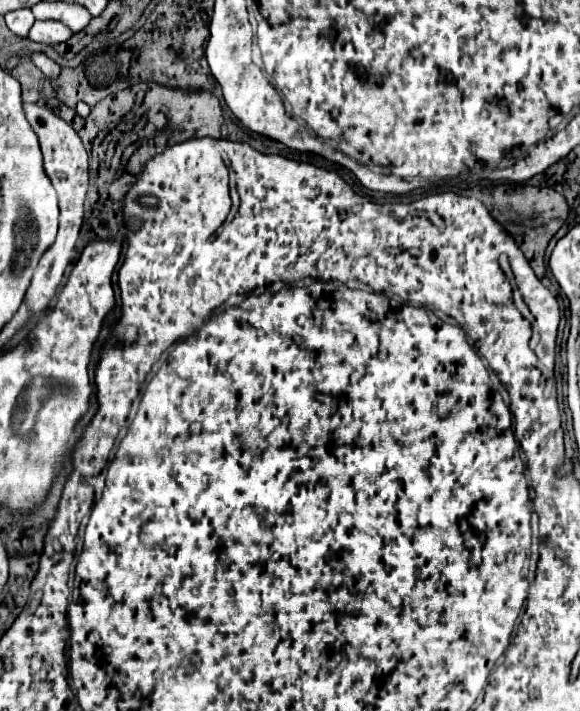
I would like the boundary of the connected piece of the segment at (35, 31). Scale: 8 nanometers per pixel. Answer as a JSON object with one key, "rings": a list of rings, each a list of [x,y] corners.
{"rings":[[[48,19],[48,21],[36,21],[28,33],[28,37],[32,41],[38,41],[38,43],[46,43],[46,45],[58,45],[58,43],[64,43],[72,37],[72,31],[60,23],[60,21],[54,21],[54,19]]]}

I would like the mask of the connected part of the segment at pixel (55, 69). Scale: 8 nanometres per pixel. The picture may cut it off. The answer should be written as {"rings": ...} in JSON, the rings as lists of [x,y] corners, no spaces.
{"rings":[[[34,53],[32,55],[32,63],[48,77],[48,79],[56,79],[60,75],[60,65],[56,61],[52,61],[50,57],[46,57],[44,53]]]}

